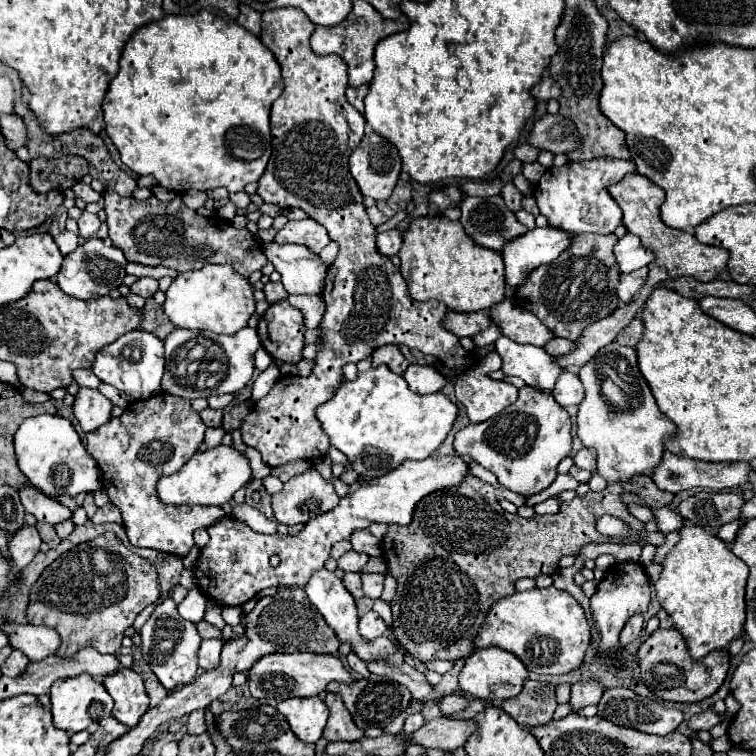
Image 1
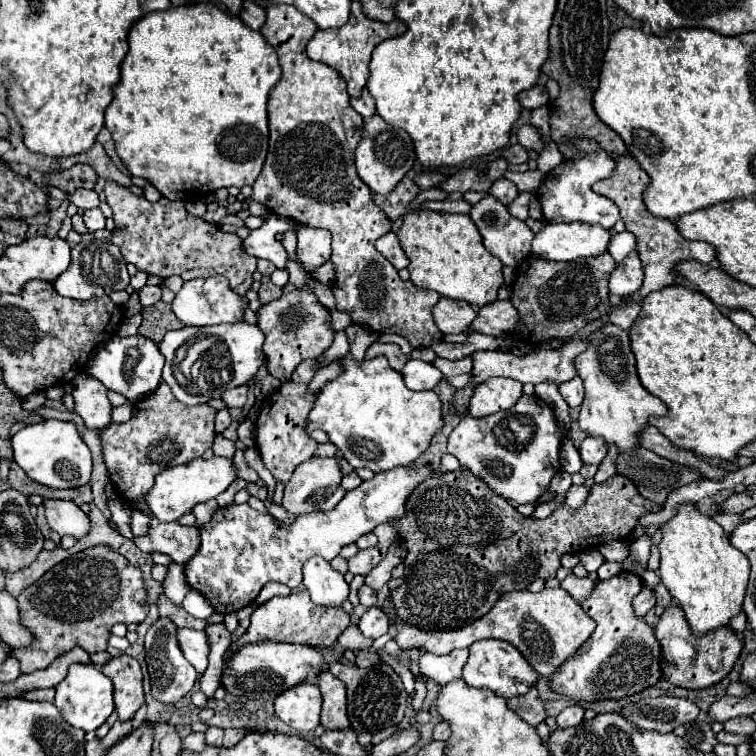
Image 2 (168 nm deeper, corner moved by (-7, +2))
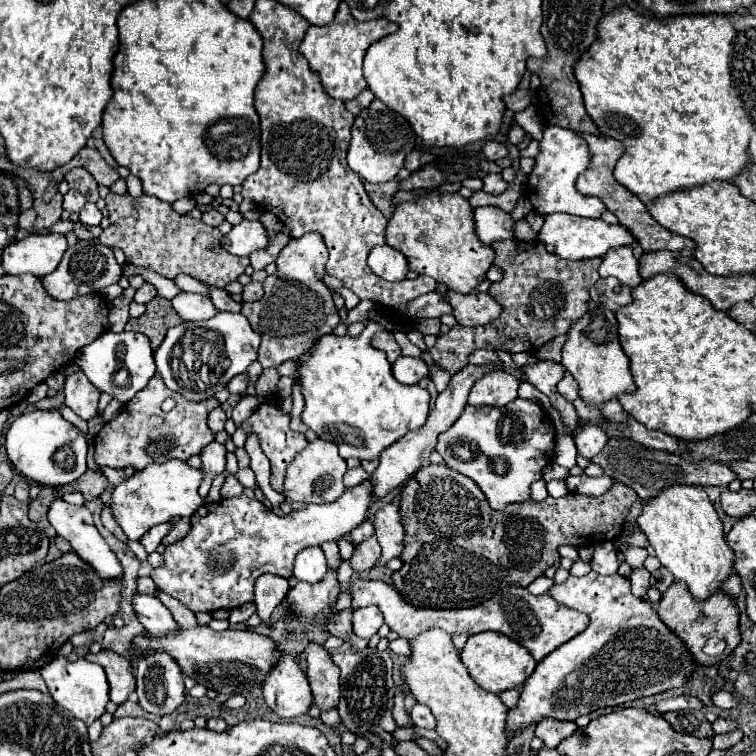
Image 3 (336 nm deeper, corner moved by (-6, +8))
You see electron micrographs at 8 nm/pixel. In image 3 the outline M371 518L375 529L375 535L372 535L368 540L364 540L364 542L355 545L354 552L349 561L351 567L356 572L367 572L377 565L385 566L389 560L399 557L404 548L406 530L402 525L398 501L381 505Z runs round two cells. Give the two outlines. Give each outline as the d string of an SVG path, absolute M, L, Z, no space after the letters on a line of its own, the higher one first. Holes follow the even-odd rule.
M398 501L381 505L371 516L375 538L381 547L378 566L385 566L389 560L401 555L406 537Z
M375 535L355 545L350 565L356 572L367 572L377 566L381 557L381 547Z

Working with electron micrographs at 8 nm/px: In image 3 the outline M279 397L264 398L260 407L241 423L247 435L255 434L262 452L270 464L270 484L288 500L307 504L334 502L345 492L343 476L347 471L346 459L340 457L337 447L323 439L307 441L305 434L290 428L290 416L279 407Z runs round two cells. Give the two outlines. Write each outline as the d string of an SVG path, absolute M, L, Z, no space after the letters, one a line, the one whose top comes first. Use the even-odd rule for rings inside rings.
M271 396L264 398L260 403L260 407L252 413L252 415L241 423L242 429L247 435L255 434L262 452L266 455L270 464L270 484L276 492L283 493L283 482L286 473L286 467L294 460L296 454L301 452L308 444L305 434L298 433L290 428L290 416L284 414L279 407L279 397Z
M323 439L308 441L305 448L296 454L288 467L283 482L283 495L292 502L326 504L334 502L345 492L343 476L347 471L346 459L340 457L337 447Z

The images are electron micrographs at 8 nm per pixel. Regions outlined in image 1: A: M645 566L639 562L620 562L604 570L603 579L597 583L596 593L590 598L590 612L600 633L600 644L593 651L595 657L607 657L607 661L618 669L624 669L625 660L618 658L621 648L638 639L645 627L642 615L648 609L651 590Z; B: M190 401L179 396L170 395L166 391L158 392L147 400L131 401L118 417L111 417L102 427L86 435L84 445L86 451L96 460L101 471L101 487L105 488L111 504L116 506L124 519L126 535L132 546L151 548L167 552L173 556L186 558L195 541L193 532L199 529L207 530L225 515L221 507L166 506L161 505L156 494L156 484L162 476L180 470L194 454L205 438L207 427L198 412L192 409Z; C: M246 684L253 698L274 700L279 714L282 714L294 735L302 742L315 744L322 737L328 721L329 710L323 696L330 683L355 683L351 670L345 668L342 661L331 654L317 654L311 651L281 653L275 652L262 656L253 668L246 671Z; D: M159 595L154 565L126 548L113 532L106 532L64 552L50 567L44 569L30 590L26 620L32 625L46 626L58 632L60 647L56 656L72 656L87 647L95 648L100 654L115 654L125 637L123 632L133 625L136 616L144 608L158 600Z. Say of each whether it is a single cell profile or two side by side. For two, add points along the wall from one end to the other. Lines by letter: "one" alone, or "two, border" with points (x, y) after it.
A: two, border (641, 613), (634, 613), (625, 622), (618, 636), (618, 643), (621, 647)
B: one
C: two, border (322, 696), (316, 694), (303, 697), (286, 697), (276, 703)
D: one

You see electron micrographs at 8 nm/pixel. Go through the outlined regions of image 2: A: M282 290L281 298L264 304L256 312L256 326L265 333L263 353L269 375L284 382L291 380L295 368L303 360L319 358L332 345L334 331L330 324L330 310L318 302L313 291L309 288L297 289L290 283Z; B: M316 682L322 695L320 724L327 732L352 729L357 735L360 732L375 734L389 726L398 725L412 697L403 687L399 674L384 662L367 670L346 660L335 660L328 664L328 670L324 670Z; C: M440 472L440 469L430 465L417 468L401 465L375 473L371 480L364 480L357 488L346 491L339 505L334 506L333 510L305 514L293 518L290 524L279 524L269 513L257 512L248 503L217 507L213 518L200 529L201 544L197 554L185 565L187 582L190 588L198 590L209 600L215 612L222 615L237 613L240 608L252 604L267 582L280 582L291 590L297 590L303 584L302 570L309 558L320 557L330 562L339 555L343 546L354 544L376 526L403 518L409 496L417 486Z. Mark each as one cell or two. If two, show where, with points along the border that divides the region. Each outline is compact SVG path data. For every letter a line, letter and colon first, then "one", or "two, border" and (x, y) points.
A: one
B: two, border (327, 670), (345, 687), (346, 713), (352, 728)
C: one

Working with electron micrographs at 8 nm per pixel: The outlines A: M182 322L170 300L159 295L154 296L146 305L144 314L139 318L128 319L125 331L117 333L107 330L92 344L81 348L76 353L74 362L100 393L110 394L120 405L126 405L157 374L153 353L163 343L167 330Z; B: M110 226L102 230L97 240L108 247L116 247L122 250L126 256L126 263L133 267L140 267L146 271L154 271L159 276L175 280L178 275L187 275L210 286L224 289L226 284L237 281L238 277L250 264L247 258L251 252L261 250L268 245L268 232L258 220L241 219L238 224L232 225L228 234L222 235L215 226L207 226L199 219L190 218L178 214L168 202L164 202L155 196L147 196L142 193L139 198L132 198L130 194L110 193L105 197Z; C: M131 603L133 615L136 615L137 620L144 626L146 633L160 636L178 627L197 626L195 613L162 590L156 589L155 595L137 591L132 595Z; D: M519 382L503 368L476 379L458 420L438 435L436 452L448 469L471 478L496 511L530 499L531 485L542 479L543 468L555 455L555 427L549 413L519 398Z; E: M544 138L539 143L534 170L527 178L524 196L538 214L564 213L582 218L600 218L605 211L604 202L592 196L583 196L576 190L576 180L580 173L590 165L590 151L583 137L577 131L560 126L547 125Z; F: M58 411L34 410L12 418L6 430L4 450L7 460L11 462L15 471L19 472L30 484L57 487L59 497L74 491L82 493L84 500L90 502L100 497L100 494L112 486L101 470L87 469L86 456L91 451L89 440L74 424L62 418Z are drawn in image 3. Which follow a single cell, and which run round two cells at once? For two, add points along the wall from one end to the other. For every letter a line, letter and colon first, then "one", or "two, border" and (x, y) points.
A: two, border (125, 331), (137, 331), (145, 335), (149, 339), (150, 346), (154, 351)
B: two, border (222, 235), (219, 239), (219, 245), (225, 251), (246, 257)
C: two, border (155, 595), (171, 613), (179, 626)
D: two, border (517, 397), (501, 406), (485, 404), (467, 405)
E: one
F: two, border (87, 469), (73, 481), (57, 487)

